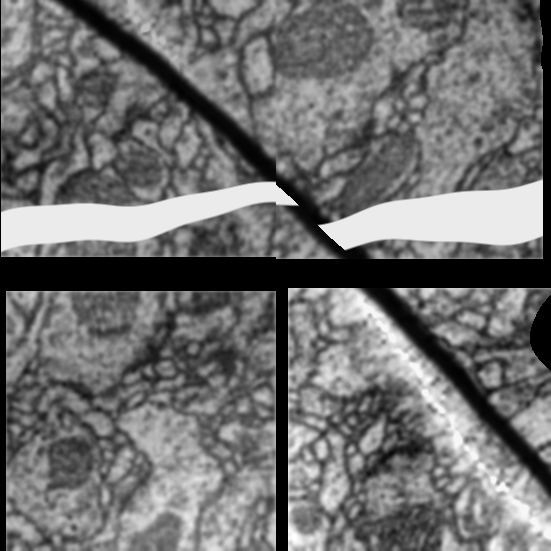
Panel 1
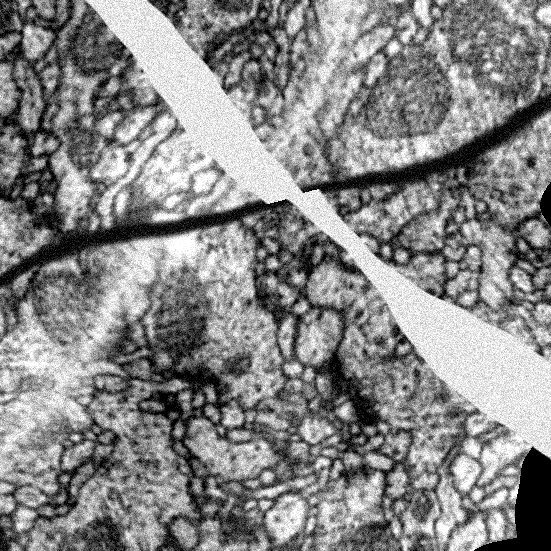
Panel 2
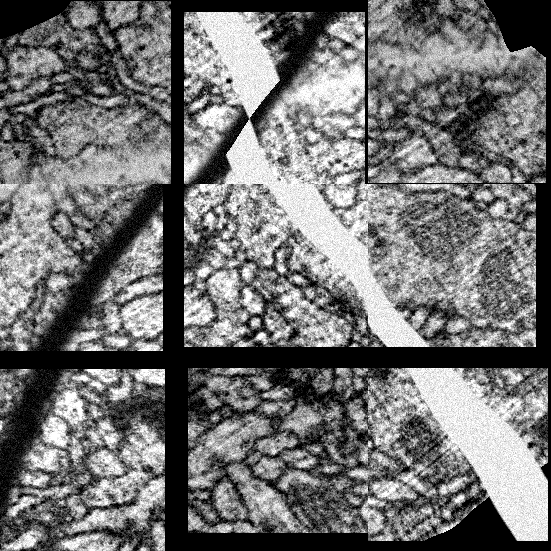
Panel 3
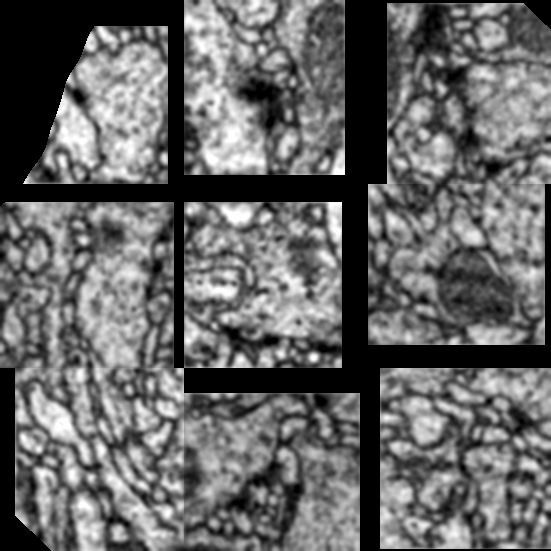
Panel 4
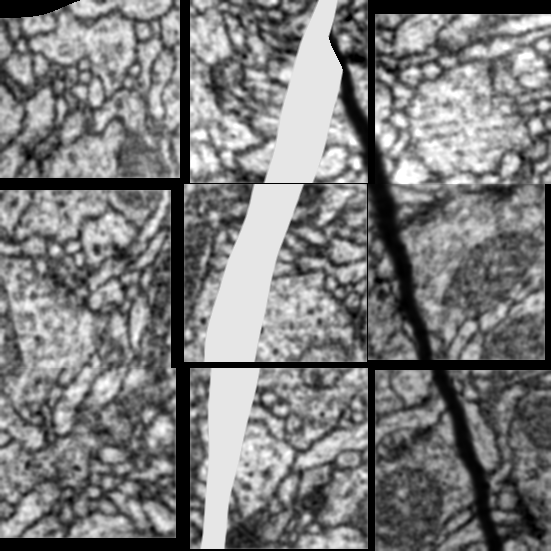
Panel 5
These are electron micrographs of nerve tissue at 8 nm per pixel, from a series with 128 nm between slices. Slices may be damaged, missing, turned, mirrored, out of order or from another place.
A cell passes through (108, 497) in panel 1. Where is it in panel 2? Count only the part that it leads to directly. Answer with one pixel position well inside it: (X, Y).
(30, 496)

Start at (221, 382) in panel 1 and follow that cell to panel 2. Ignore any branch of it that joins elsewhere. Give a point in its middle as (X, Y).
(185, 397)

